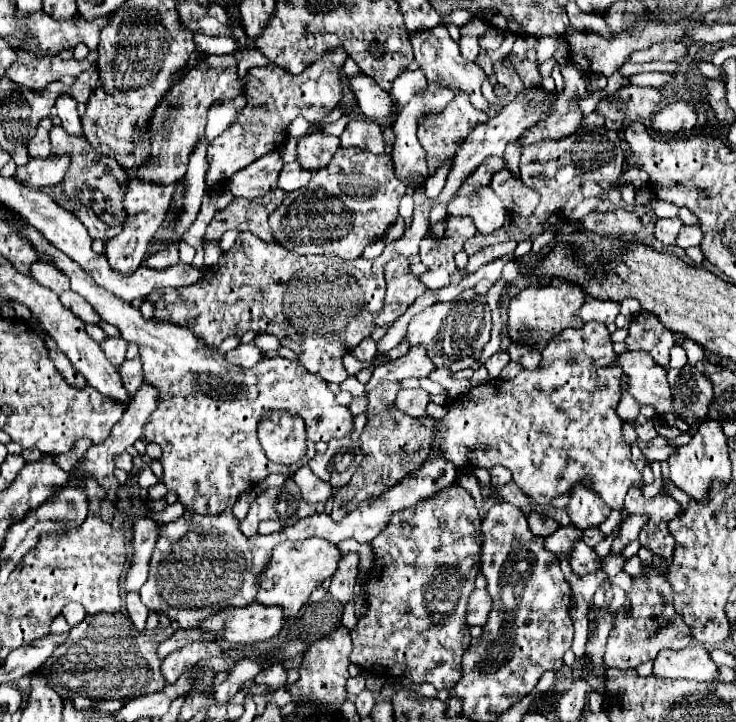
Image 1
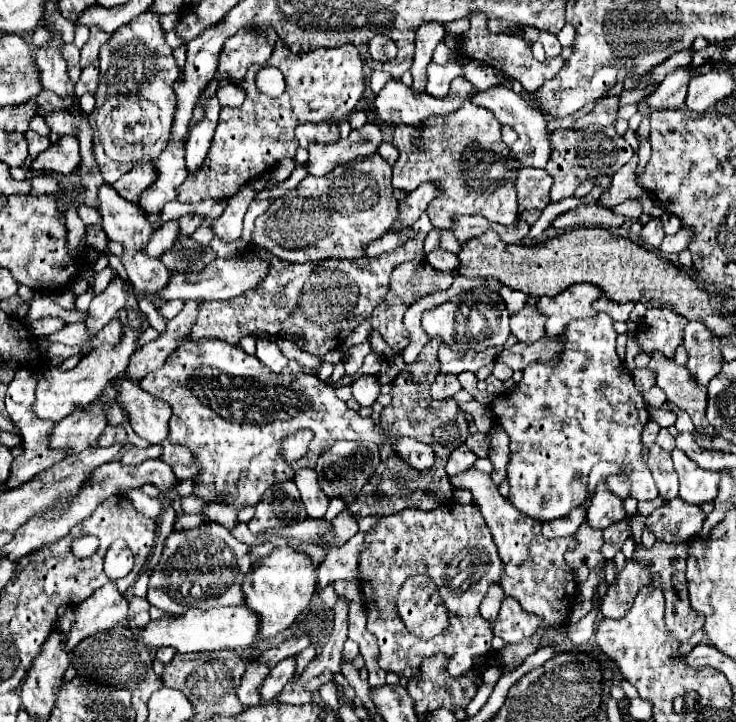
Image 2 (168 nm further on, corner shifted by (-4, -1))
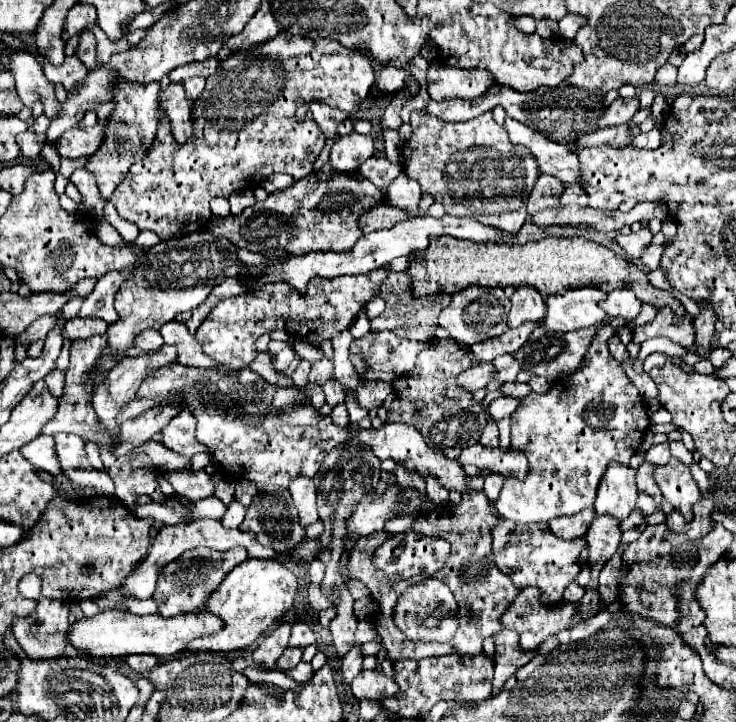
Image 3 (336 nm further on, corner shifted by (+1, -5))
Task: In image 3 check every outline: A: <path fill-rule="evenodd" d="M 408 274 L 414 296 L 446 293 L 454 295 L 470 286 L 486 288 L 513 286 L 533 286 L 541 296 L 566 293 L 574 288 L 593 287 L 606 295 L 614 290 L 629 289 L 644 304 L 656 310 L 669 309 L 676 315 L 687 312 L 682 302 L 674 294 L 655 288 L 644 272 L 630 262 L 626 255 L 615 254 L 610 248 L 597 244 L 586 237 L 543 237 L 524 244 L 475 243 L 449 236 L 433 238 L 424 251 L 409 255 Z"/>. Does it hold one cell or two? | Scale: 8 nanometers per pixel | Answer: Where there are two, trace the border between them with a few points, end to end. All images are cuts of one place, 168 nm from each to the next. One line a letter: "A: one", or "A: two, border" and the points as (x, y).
A: one

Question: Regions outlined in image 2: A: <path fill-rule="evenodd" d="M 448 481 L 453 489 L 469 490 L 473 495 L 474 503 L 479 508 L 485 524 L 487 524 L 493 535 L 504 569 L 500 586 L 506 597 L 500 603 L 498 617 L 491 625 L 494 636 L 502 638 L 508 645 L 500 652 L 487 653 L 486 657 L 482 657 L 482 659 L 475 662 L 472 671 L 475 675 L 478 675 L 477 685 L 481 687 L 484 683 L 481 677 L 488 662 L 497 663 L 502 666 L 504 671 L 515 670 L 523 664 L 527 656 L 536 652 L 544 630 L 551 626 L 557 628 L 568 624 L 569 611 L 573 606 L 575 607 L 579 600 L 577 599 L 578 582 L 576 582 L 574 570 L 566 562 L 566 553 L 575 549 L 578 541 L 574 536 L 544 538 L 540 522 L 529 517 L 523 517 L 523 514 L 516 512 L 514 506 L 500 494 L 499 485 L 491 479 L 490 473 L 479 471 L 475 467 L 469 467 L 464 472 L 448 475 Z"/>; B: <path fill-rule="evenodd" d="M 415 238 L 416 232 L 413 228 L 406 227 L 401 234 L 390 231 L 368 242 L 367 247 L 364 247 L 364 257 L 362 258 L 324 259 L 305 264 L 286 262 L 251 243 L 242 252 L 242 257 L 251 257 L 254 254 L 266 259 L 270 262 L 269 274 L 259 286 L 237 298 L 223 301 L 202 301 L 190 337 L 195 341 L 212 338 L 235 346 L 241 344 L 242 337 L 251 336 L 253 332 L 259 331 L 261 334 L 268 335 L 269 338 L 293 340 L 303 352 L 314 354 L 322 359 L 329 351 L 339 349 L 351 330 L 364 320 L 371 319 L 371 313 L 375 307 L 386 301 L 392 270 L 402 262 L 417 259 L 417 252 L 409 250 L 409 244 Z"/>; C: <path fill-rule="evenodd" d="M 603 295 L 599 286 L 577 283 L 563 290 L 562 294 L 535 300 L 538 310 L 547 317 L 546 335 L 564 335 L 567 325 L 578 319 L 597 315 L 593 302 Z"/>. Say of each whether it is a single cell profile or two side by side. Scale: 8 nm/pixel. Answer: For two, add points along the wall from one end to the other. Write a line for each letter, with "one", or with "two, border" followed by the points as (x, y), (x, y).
A: two, border (506, 597), (512, 597), (525, 610), (536, 614), (542, 620), (532, 636), (508, 644)
B: two, border (410, 241), (380, 256), (364, 257)
C: one

